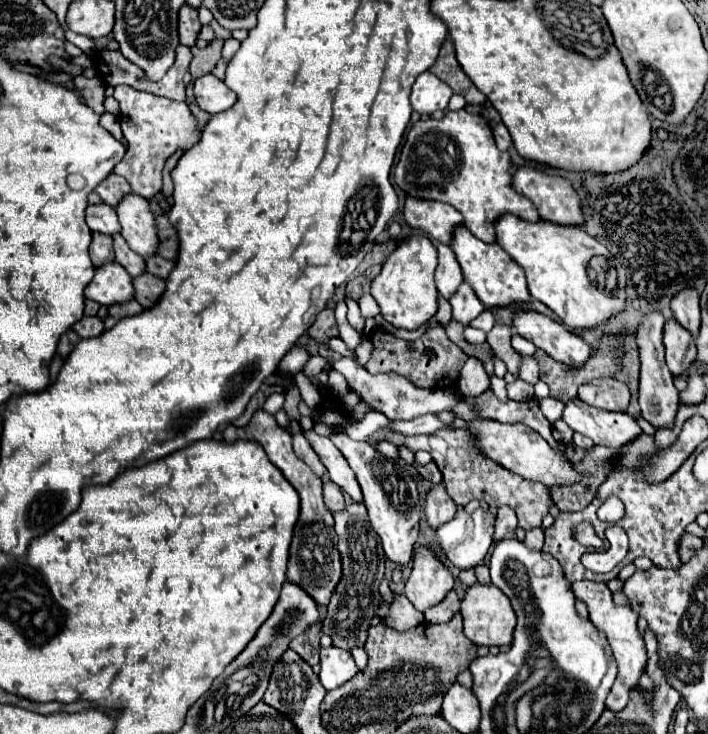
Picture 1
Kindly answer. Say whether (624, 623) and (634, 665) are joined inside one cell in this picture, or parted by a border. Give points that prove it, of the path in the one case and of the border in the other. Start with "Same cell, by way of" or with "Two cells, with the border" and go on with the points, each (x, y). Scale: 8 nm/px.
Same cell, by way of (635, 651)

